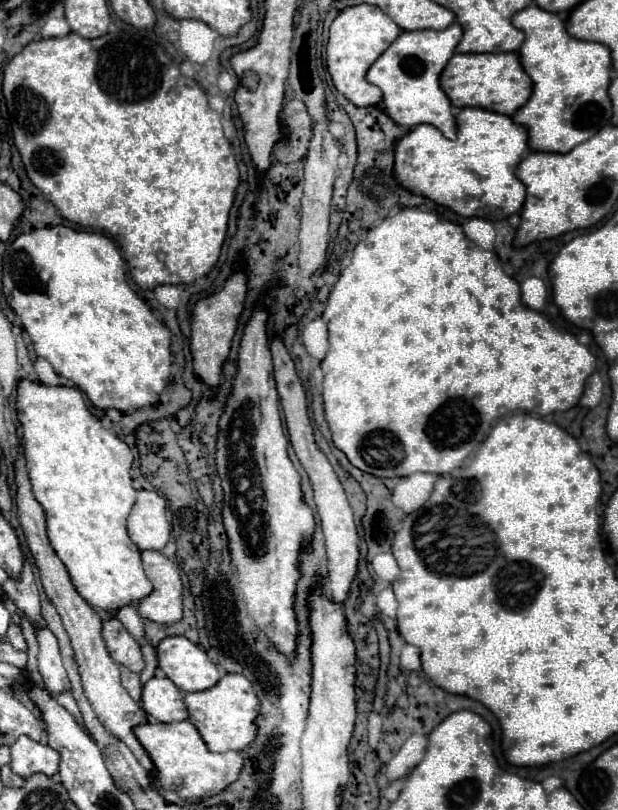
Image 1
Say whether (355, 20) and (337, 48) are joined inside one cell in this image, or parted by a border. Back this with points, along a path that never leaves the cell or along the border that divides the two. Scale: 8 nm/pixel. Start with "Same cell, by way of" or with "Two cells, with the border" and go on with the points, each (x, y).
Same cell, by way of (353, 35)

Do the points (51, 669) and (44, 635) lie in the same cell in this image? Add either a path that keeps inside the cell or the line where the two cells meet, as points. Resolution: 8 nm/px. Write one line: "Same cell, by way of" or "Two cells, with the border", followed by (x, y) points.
Same cell, by way of (50, 669)

